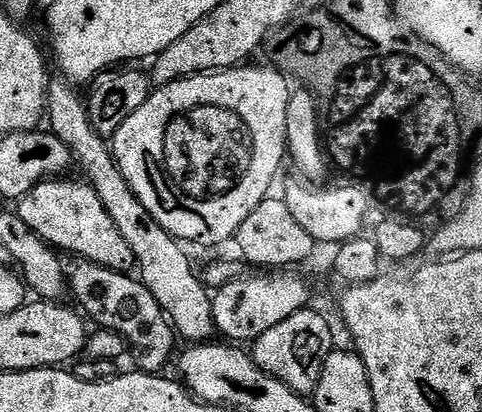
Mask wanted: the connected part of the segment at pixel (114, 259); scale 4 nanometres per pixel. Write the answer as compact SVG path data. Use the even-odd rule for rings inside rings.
M70 177L48 179L17 200L16 214L22 218L24 225L28 225L28 229L32 229L32 233L59 252L71 251L79 260L107 267L108 270L126 271L135 266L128 241L120 237L120 229L112 225L112 217L108 217L104 205L100 205L100 197L96 197L85 181L73 183Z

